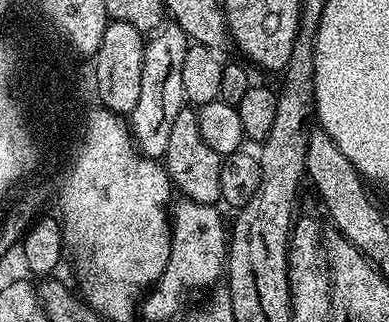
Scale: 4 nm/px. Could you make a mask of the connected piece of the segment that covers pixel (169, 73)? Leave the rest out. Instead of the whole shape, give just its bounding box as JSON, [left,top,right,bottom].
[130,25,190,160]

